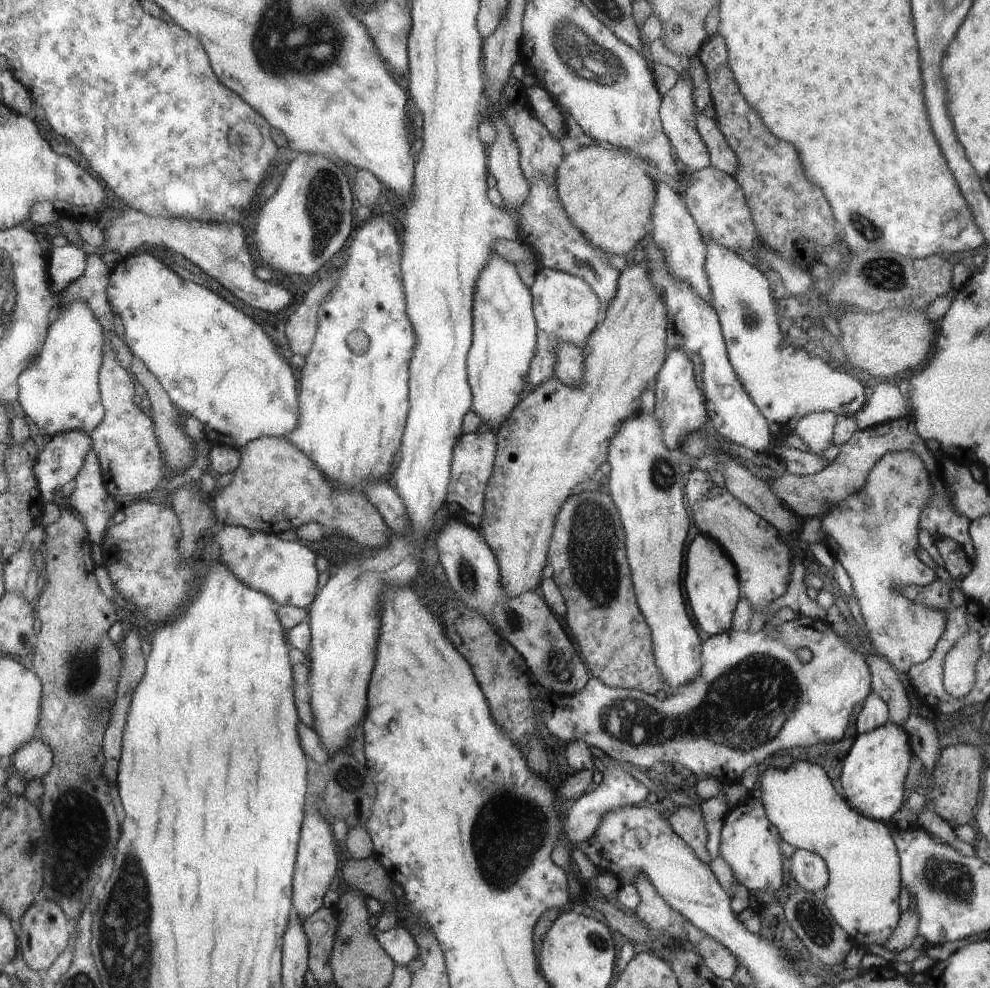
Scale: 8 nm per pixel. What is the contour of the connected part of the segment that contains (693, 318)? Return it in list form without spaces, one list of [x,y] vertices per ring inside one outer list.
[[[651,242],[646,244],[644,249],[647,276],[653,284],[654,292],[662,299],[663,310],[672,328],[672,334],[678,336],[676,349],[696,353],[702,358],[704,364],[702,392],[707,417],[712,422],[714,430],[725,440],[749,447],[752,452],[761,454],[774,448],[776,444],[772,437],[773,427],[756,408],[730,364],[716,311],[689,284],[669,271],[666,252],[662,248]]]

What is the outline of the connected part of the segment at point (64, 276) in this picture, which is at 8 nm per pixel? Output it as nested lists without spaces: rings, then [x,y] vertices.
[[[74,243],[45,247],[47,260],[47,288],[52,294],[60,294],[69,284],[82,276],[87,265],[87,252]]]

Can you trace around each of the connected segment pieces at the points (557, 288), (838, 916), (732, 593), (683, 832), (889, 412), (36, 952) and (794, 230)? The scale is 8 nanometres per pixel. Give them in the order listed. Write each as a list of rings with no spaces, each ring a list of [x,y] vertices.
[[[539,267],[529,289],[533,298],[538,334],[536,354],[530,363],[530,372],[527,376],[532,386],[538,386],[545,380],[554,378],[555,354],[553,350],[557,344],[566,341],[581,348],[588,340],[590,333],[602,321],[603,309],[601,300],[585,280],[564,271]]]
[[[794,761],[786,769],[768,767],[758,776],[755,795],[766,809],[768,820],[778,829],[781,839],[796,849],[815,852],[824,859],[830,874],[828,886],[824,888],[824,902],[834,920],[854,940],[854,945],[868,946],[870,943],[878,943],[883,946],[882,940],[887,941],[901,916],[899,905],[896,904],[901,889],[899,856],[887,823],[872,820],[856,812],[834,789],[826,772],[810,762]]]
[[[698,533],[688,548],[686,554],[686,577],[684,585],[688,596],[690,614],[696,620],[698,628],[702,628],[706,634],[722,634],[731,629],[733,614],[741,599],[739,593],[739,582],[734,563],[722,552],[715,540],[709,536]]]
[[[679,807],[668,819],[674,832],[692,848],[695,855],[709,865],[712,861],[706,848],[707,830],[703,819],[704,814],[697,809]]]
[[[886,380],[872,386],[872,396],[855,414],[860,430],[872,428],[901,418],[910,418],[911,411],[898,386],[886,384]]]
[[[45,899],[42,904],[33,904],[31,908],[24,913],[20,922],[20,936],[17,938],[17,946],[22,952],[22,958],[28,968],[41,972],[49,969],[54,961],[65,951],[69,945],[69,932],[71,924],[58,908],[58,904]]]
[[[718,33],[708,36],[696,55],[707,72],[714,119],[737,158],[738,166],[733,179],[742,189],[763,248],[770,249],[792,265],[808,270],[817,269],[821,266],[818,248],[828,248],[838,242],[838,234],[834,232],[834,216],[824,194],[806,178],[794,148],[774,138],[738,92],[727,63],[728,52],[722,36]]]

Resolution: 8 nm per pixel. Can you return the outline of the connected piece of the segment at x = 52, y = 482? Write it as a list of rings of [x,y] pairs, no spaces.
[[[70,431],[54,435],[44,450],[42,449],[42,452],[37,456],[33,473],[41,494],[43,510],[44,504],[53,498],[56,487],[64,486],[77,477],[89,451],[93,451],[93,440],[89,434],[82,431]]]

